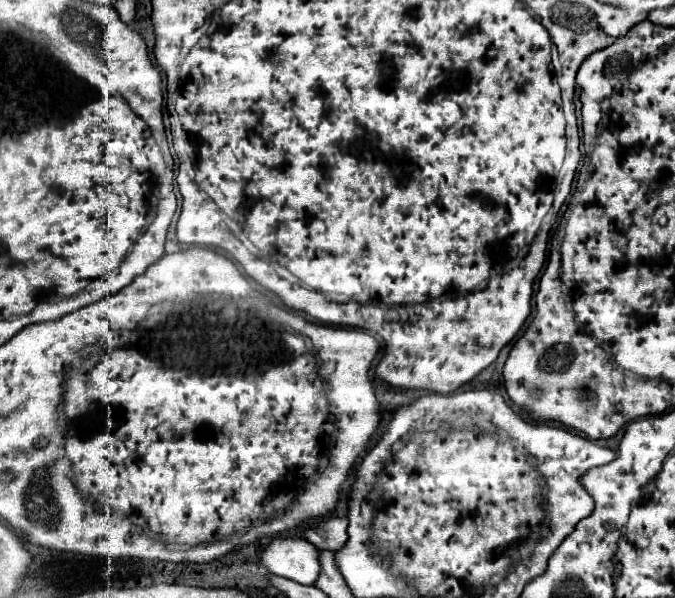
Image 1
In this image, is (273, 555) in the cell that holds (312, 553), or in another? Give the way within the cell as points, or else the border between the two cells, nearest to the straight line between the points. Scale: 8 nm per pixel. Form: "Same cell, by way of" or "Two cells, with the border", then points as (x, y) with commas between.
Same cell, by way of (276, 556)

